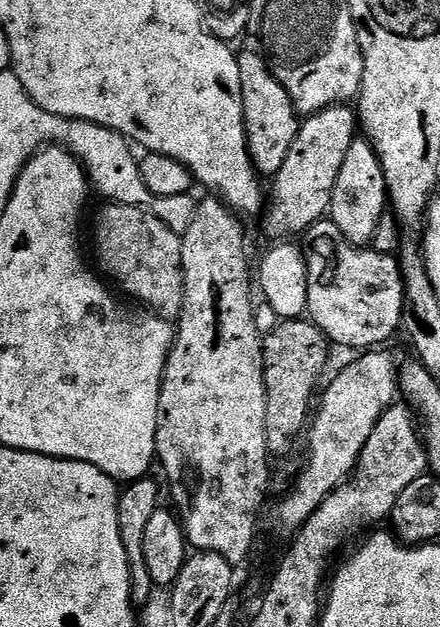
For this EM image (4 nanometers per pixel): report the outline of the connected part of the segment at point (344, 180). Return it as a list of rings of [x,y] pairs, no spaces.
[[[357,137],[349,145],[349,153],[341,165],[341,173],[337,173],[337,185],[333,185],[329,217],[333,221],[333,225],[337,225],[337,229],[341,229],[341,233],[351,244],[355,247],[367,247],[370,239],[378,233],[379,226],[383,223],[383,210],[386,212],[388,207],[387,186],[381,169],[381,161],[377,157],[373,145],[368,143],[366,138]]]

